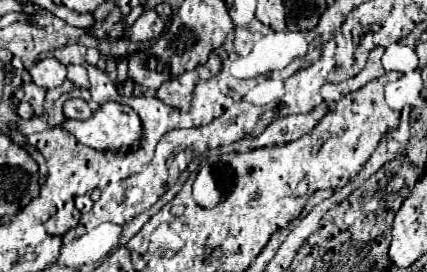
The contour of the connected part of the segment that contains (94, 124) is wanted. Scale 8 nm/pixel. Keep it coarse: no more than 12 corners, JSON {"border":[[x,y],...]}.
{"border":[[115,101],[61,129],[99,151],[131,149],[139,115]]}

